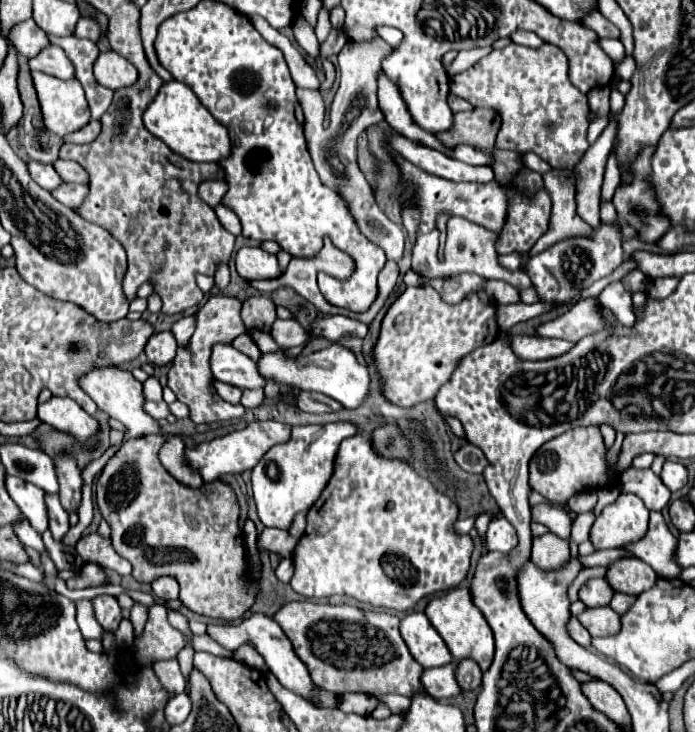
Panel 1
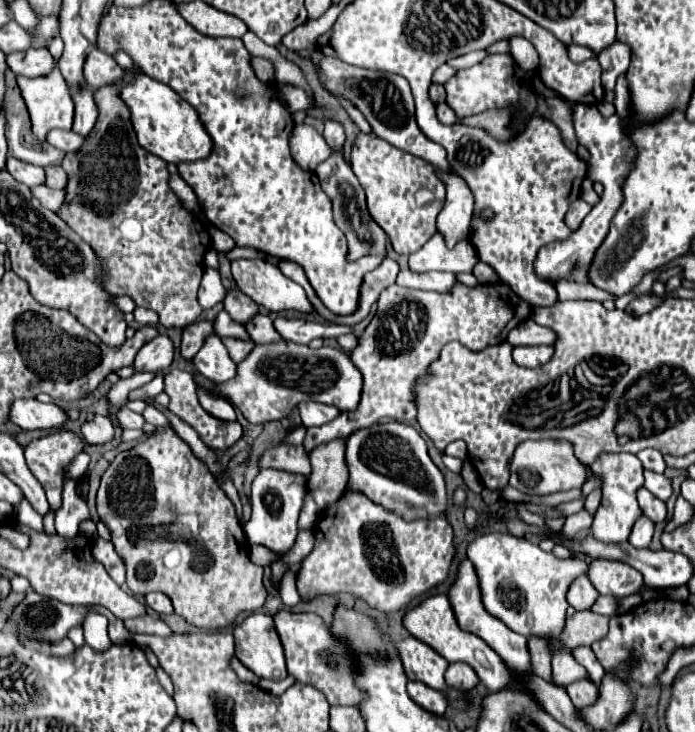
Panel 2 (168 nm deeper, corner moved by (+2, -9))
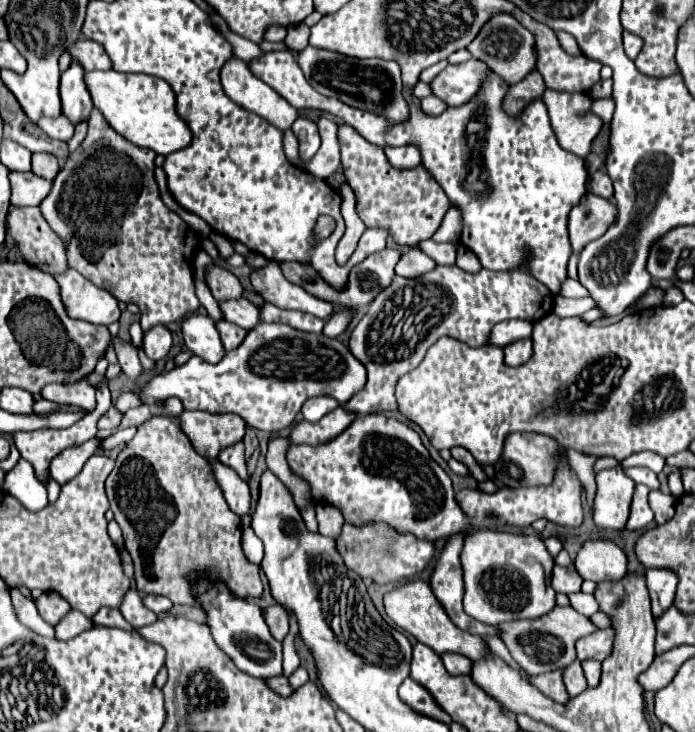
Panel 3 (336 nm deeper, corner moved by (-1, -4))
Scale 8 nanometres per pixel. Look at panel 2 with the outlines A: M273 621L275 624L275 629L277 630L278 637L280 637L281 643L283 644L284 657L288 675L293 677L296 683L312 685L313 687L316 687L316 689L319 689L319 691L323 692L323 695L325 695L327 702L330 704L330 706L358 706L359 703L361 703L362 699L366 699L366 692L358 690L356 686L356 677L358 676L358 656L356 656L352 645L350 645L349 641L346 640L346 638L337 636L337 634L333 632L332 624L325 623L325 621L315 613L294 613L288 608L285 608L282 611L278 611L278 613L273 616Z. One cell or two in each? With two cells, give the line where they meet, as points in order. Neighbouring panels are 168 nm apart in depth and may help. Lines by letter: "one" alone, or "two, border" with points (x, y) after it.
A: one

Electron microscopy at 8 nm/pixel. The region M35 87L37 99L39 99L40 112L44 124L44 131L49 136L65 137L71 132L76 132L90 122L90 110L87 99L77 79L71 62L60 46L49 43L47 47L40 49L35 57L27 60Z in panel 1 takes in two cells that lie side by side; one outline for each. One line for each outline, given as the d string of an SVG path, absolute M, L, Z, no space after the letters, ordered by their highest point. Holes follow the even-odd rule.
M49 43L40 49L35 57L27 60L30 71L41 71L60 80L74 79L75 73L71 62L60 46Z
M30 71L30 73L37 99L39 99L44 131L49 136L65 137L71 132L80 130L90 122L90 110L85 97L86 92L83 91L81 83L77 79L60 80L41 71Z

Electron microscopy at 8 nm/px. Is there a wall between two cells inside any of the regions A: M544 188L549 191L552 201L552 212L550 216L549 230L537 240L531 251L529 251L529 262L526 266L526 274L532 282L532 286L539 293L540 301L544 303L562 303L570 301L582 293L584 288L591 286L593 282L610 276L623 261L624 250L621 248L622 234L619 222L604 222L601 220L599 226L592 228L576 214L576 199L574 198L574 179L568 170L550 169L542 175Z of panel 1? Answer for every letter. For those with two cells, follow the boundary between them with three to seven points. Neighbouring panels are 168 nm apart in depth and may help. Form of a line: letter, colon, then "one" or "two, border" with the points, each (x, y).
A: two, border (592, 228), (589, 233), (559, 239), (530, 257)

